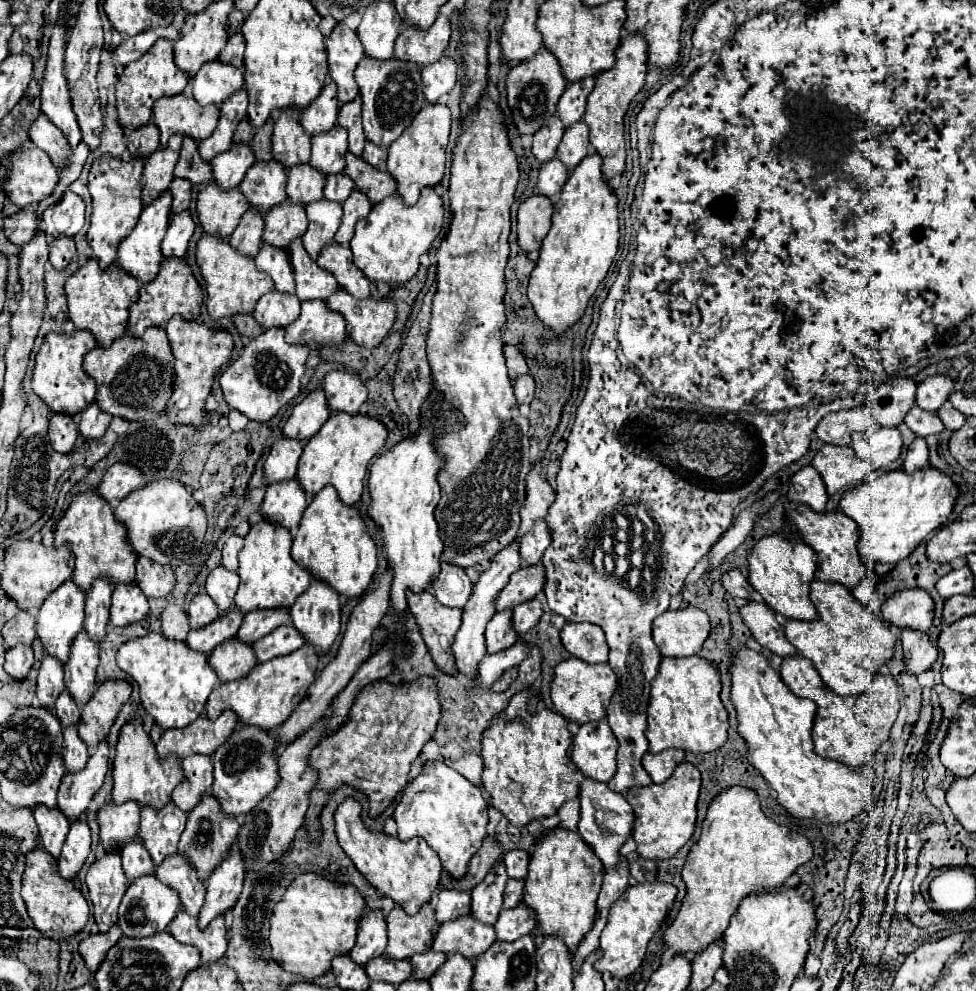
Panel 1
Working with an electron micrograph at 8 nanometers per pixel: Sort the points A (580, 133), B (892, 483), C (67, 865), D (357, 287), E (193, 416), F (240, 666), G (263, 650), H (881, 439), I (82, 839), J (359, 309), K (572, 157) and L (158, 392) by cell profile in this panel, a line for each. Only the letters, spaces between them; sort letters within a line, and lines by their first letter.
A K
B
C I
D
E
F
G
H
J
L

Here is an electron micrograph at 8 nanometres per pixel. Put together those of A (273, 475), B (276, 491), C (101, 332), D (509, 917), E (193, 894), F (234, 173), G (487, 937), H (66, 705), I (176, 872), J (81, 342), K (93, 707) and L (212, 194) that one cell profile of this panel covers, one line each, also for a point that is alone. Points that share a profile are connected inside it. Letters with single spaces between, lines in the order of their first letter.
A
B
C
D
E I
F
G
H
J
K
L

